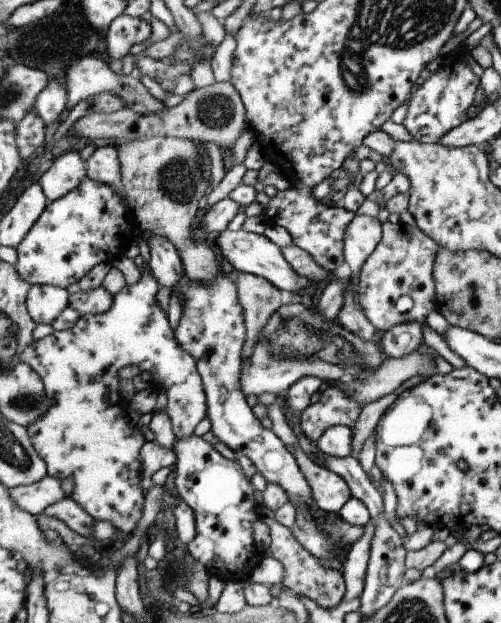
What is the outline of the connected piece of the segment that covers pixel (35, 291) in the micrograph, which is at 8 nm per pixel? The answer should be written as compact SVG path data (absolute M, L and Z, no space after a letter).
M33 284L32 291L28 295L28 309L32 319L36 323L48 323L53 321L69 306L68 291L53 285Z

